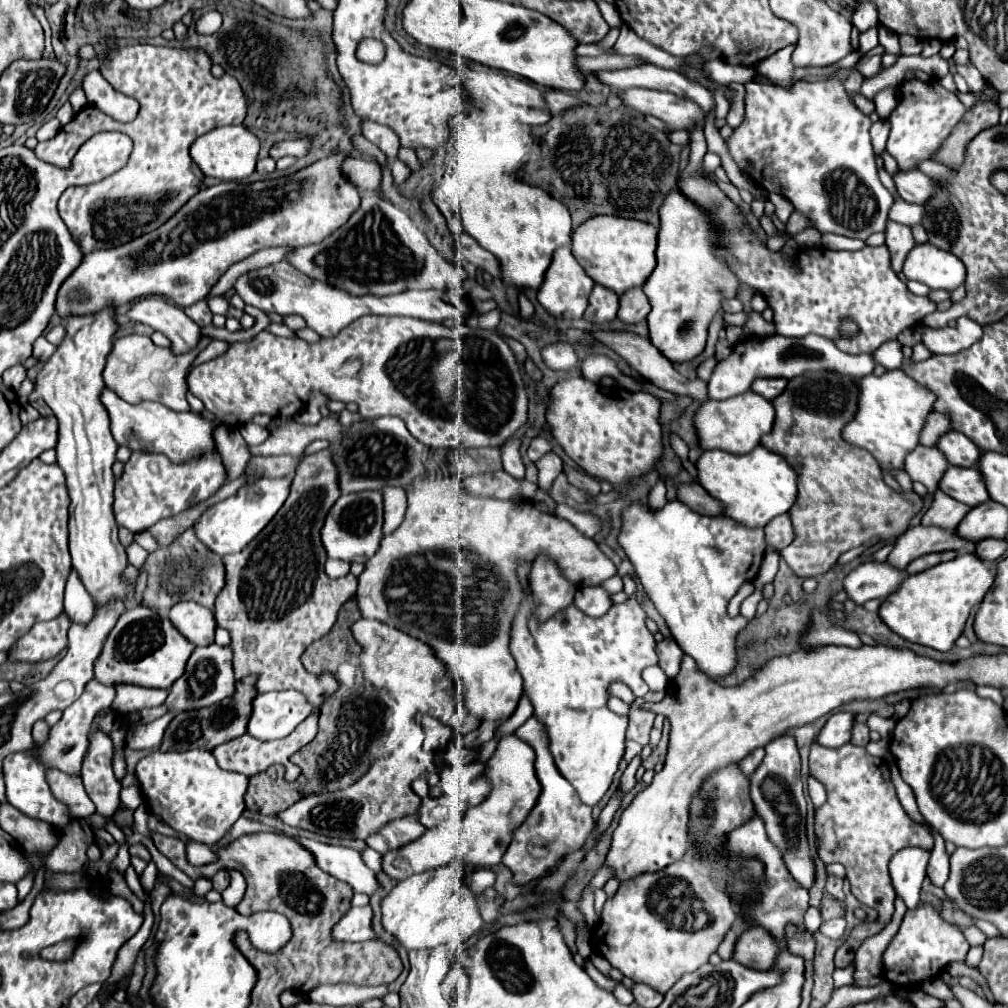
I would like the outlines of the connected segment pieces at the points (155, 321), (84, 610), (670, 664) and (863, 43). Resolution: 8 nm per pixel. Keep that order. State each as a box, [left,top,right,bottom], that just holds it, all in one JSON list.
[[115,295,201,355],[65,569,93,623],[655,639,685,679],[859,27,879,53]]

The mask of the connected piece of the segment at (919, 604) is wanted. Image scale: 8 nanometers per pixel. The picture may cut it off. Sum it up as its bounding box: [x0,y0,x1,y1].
[879,553,991,651]

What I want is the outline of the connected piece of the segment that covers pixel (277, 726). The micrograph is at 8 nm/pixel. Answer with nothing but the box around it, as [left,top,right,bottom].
[247,689,311,739]

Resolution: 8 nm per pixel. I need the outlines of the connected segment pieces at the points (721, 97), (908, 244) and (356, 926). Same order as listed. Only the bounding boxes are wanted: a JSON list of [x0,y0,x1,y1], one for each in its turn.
[[714,88,729,119],[885,220,915,273],[333,905,375,941]]

